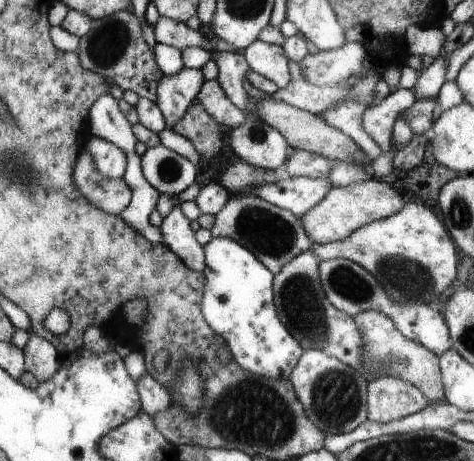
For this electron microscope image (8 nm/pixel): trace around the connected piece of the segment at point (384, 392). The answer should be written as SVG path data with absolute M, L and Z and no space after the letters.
M383 376L369 383L369 420L386 424L400 420L422 410L429 403L428 397L415 385L401 378Z

